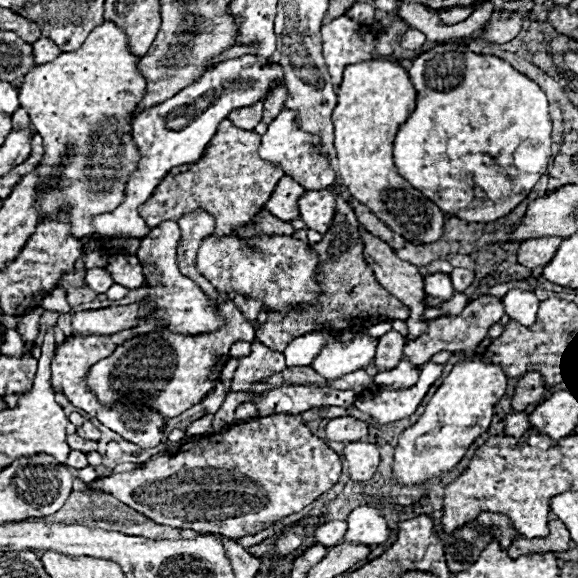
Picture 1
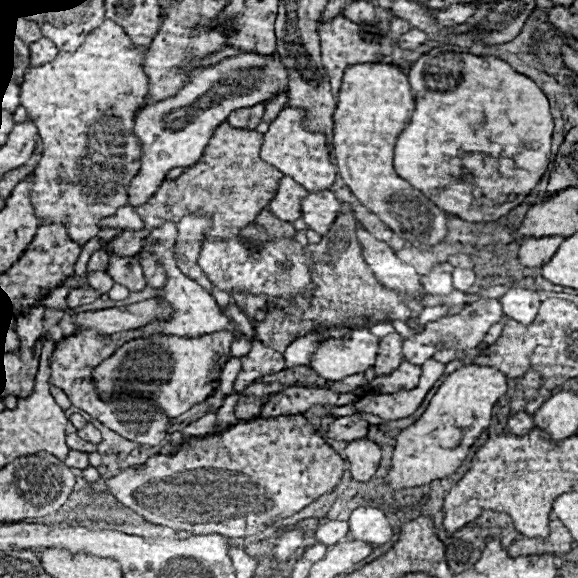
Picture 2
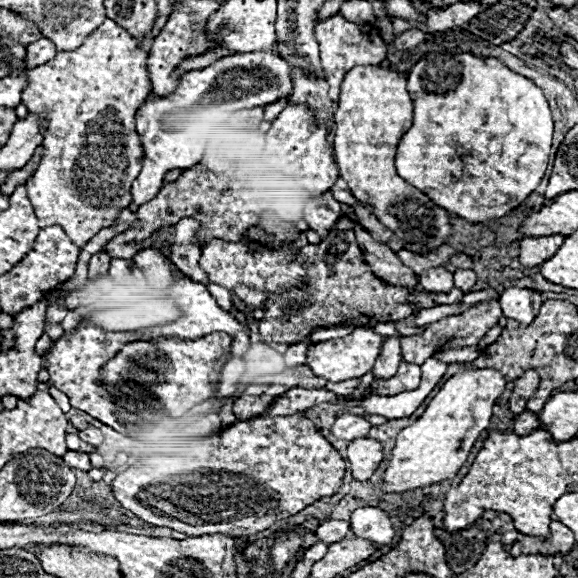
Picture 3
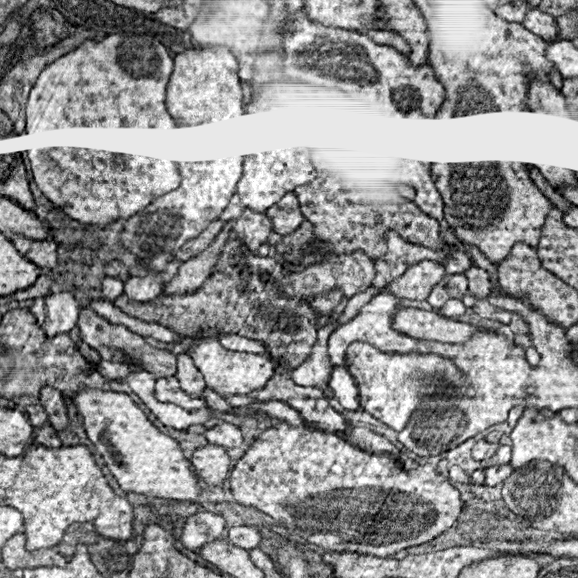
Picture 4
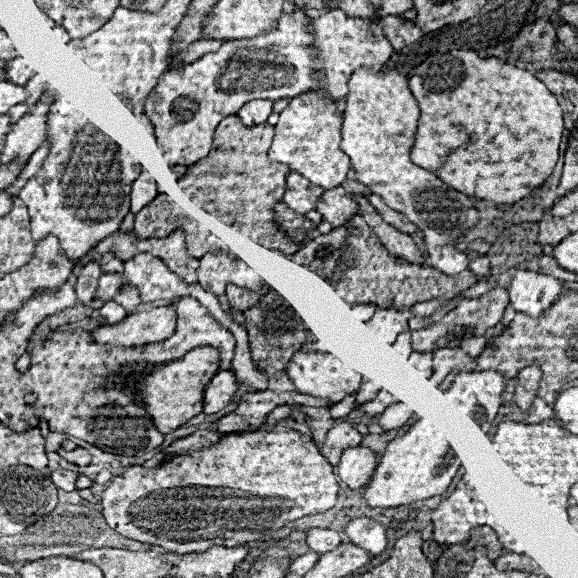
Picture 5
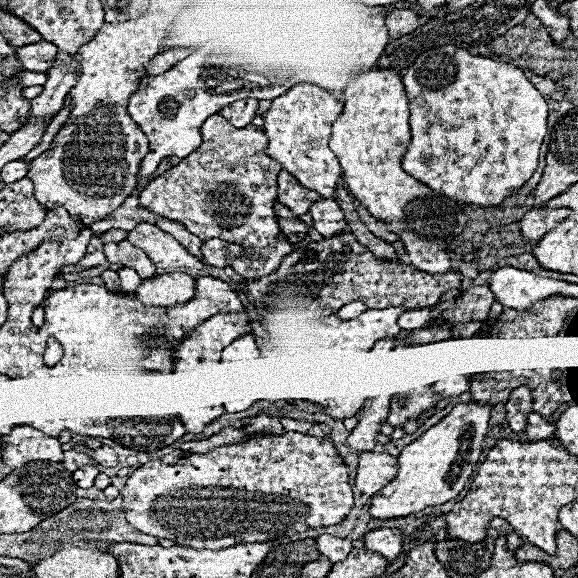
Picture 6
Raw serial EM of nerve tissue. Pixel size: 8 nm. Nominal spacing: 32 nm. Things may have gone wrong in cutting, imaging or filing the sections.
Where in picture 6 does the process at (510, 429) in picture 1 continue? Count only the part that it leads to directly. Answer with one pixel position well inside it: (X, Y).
(537, 429)

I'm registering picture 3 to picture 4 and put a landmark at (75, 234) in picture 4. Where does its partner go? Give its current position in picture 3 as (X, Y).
(502, 231)

